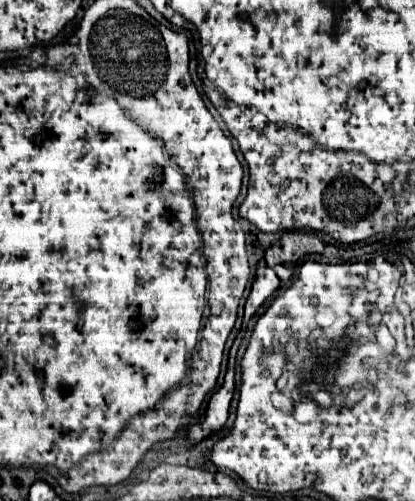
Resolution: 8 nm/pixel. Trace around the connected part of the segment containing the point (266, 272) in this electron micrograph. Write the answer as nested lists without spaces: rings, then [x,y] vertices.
[[[261,260],[259,266],[257,266],[257,278],[253,282],[253,288],[251,288],[251,294],[247,298],[247,304],[245,304],[245,322],[251,320],[251,316],[259,310],[259,306],[277,292],[277,288],[281,286],[277,274]]]

